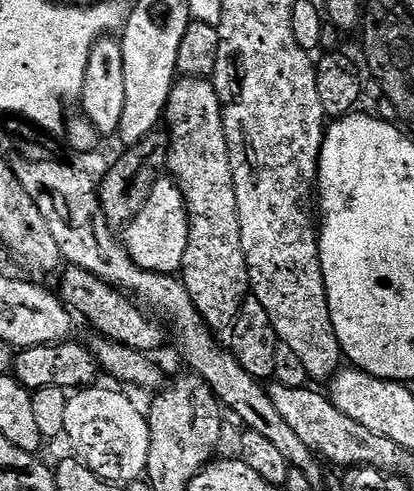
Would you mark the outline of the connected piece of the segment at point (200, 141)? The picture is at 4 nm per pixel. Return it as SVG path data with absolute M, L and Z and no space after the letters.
M206 78L179 79L166 103L164 128L170 131L166 168L181 190L190 216L188 250L180 279L207 328L226 330L248 299L250 279L240 246L236 190L222 122L222 104L213 83Z

